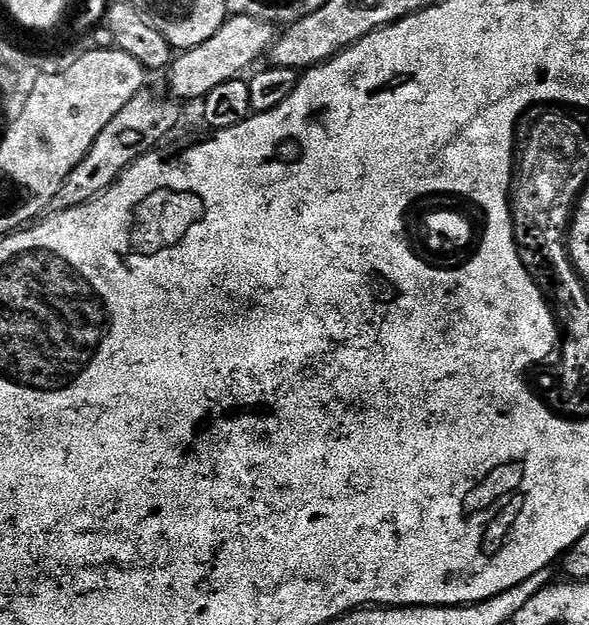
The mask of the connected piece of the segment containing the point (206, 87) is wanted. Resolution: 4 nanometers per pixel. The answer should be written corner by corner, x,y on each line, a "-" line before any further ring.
228,16
227,21
212,35
192,49
184,49
172,60
166,70
167,85
170,96
180,102
198,102
209,95
213,87
221,87
221,83
229,83
244,76
243,72
254,61
268,56
269,50
275,43
277,29
270,21
262,21
256,17

